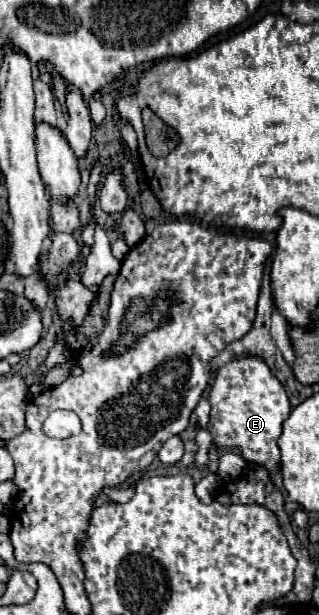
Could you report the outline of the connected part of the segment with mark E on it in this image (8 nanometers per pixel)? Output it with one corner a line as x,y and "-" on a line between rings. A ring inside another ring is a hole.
257,355
237,357
237,359
227,361
217,371
217,375
213,379
213,385
209,389
209,403
211,403
211,413
209,413
209,427
207,429
209,429
211,437
213,437
213,445
227,447
227,449
237,447
241,451
241,457
247,463
259,463
259,465
267,467
267,471
271,475
279,473
277,439
281,435
281,425
283,425
285,417
289,417
289,413
291,413
291,405
289,405
289,399
287,399
287,393
285,393
283,385
271,373
267,363
261,361
261,357
257,357

